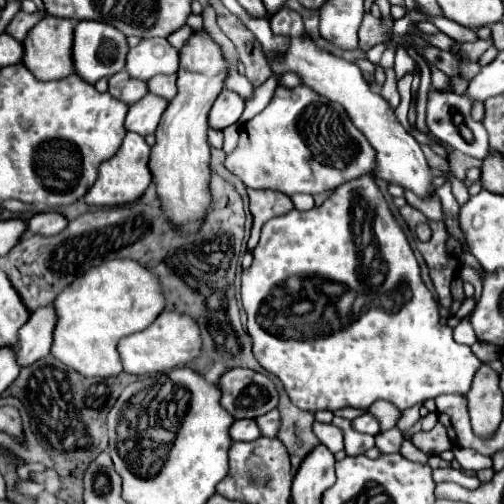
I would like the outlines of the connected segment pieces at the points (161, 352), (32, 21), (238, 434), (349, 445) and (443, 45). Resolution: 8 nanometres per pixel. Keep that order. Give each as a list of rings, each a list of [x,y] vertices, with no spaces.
[[[162,311],[150,327],[146,327],[144,331],[132,333],[130,337],[120,339],[118,353],[120,353],[120,361],[126,373],[156,375],[156,373],[168,373],[178,367],[186,367],[200,353],[200,347],[202,347],[202,339],[198,335],[196,323],[190,317]]]
[[[20,11],[20,13],[16,13],[16,15],[14,15],[14,19],[8,23],[8,27],[6,27],[4,31],[6,31],[6,35],[10,35],[10,37],[14,37],[14,39],[18,39],[18,41],[22,41],[22,39],[26,37],[28,29],[32,29],[36,23],[38,23],[38,17],[30,15],[30,13]]]
[[[236,419],[230,425],[230,439],[232,441],[254,441],[260,437],[258,425],[254,419]]]
[[[346,429],[346,447],[344,451],[350,455],[366,453],[370,447],[374,447],[374,435],[362,435],[354,429]]]
[[[438,33],[438,35],[426,35],[424,39],[426,39],[430,45],[434,45],[434,47],[438,47],[438,49],[442,49],[442,51],[448,51],[448,49],[454,45],[454,41],[448,39],[448,37],[442,35],[442,33]]]

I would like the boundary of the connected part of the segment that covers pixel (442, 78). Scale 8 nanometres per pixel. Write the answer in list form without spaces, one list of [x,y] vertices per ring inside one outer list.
[[[428,63],[428,67],[430,67],[430,71],[432,71],[432,85],[434,85],[434,89],[446,91],[446,89],[448,89],[448,77],[446,77],[440,69],[436,69],[432,63]]]

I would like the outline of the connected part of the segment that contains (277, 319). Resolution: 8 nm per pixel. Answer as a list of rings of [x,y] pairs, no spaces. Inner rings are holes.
[[[366,173],[366,175],[362,175],[358,179],[352,179],[352,181],[346,181],[346,183],[338,185],[320,207],[314,207],[310,211],[296,211],[294,209],[294,211],[290,211],[290,215],[280,215],[278,219],[270,219],[270,223],[266,223],[266,227],[262,227],[260,243],[254,249],[252,265],[242,271],[240,295],[242,295],[244,311],[248,315],[248,325],[246,327],[248,327],[248,333],[252,337],[252,343],[254,343],[254,357],[258,359],[258,363],[268,373],[276,375],[282,381],[290,401],[302,411],[316,413],[320,409],[336,411],[336,409],[342,409],[342,407],[366,409],[376,399],[390,401],[392,405],[396,405],[402,411],[402,409],[420,405],[426,399],[436,399],[442,393],[466,395],[470,391],[474,373],[484,365],[472,353],[472,349],[468,345],[460,345],[460,343],[454,341],[452,327],[440,323],[438,303],[434,301],[434,297],[426,289],[426,285],[422,283],[420,267],[418,267],[414,251],[412,251],[412,247],[408,243],[408,237],[406,237],[404,229],[400,227],[400,223],[396,221],[396,217],[392,215],[392,211],[388,207],[388,201],[384,199],[382,191],[378,189],[372,173]]]

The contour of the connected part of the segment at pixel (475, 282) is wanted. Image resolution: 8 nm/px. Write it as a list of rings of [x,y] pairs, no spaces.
[[[464,266],[461,270],[460,277],[464,282],[471,283],[475,288],[474,298],[476,303],[480,299],[482,293],[483,281],[480,279],[478,273],[474,271],[471,267]]]

